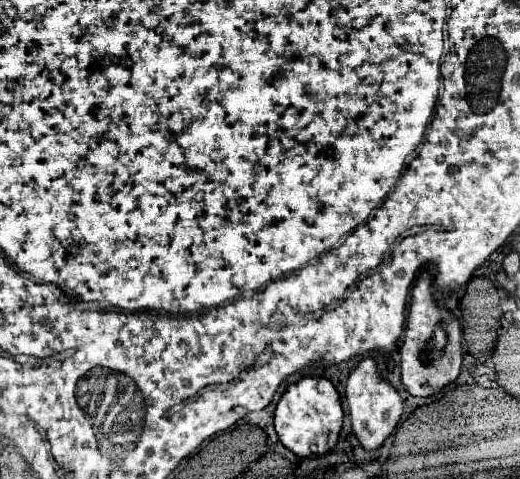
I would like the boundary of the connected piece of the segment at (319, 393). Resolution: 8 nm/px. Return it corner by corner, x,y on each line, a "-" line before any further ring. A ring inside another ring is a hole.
305,376
299,382
291,384
283,392
275,410
275,430
281,444
301,458
329,452
339,438
341,426
343,426
343,408
339,392
327,378
319,376

